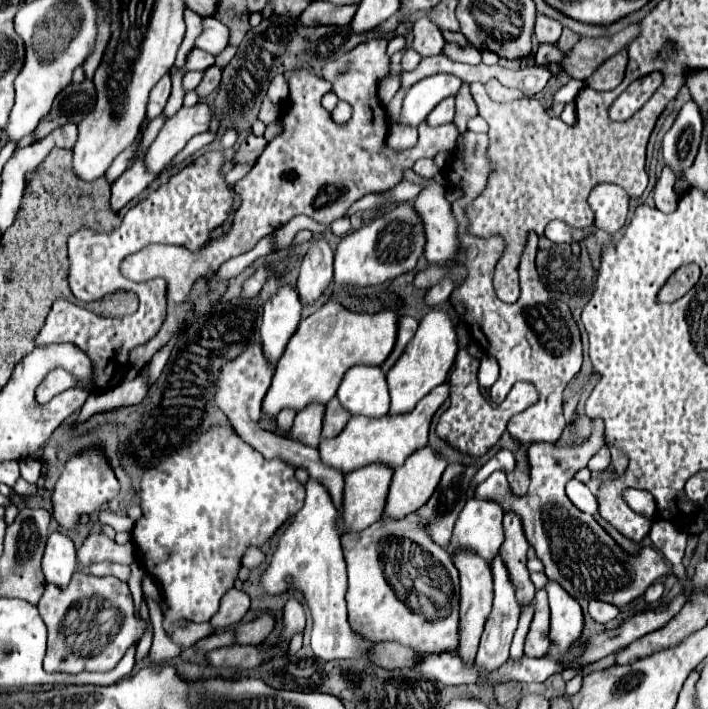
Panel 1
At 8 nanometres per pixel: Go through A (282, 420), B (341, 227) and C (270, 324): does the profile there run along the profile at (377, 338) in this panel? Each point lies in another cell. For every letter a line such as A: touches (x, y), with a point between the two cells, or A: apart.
A: touches (283, 409)
B: apart
C: touches (288, 340)

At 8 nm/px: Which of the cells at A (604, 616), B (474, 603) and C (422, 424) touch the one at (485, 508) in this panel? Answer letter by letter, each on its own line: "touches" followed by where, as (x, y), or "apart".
A: apart
B: touches (474, 554)
C: apart

